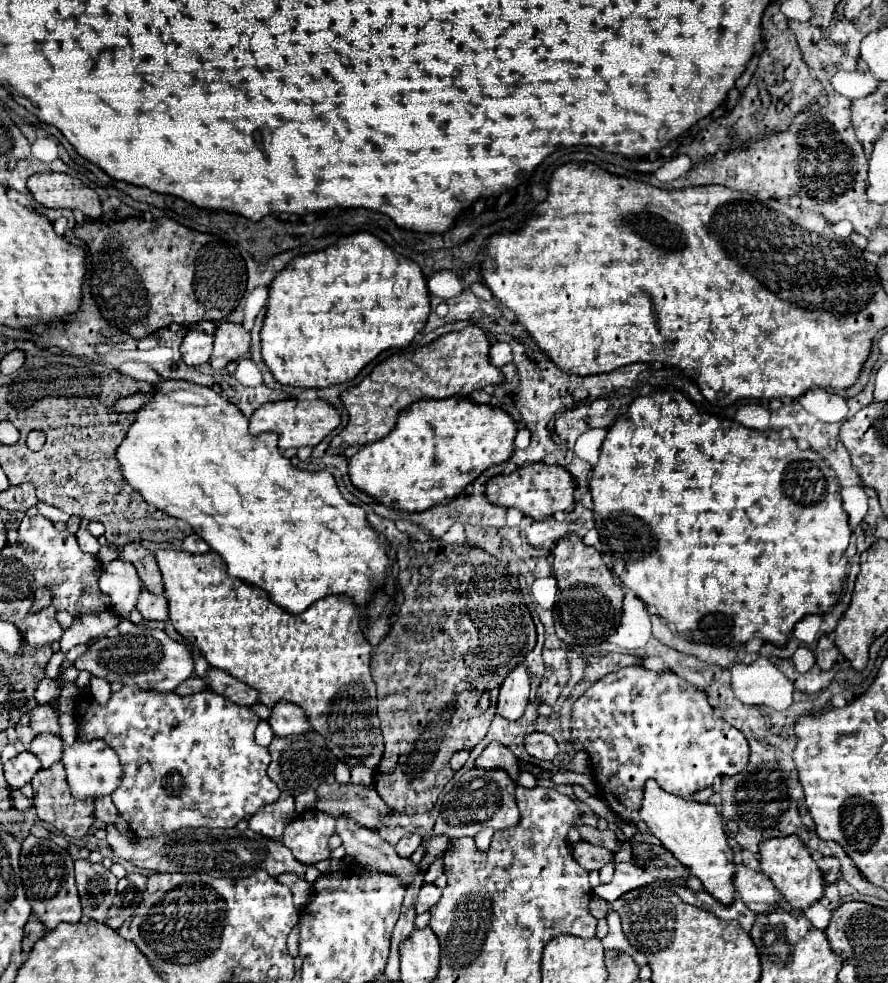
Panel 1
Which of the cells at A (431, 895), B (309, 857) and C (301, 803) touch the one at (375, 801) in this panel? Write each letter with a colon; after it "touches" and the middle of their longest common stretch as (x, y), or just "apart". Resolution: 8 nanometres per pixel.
A: apart
B: touches (326, 813)
C: touches (315, 799)

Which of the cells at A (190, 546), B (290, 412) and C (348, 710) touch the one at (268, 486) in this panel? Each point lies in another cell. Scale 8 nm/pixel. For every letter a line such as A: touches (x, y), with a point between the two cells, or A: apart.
A: touches (203, 539)
B: touches (264, 432)
C: touches (285, 609)

